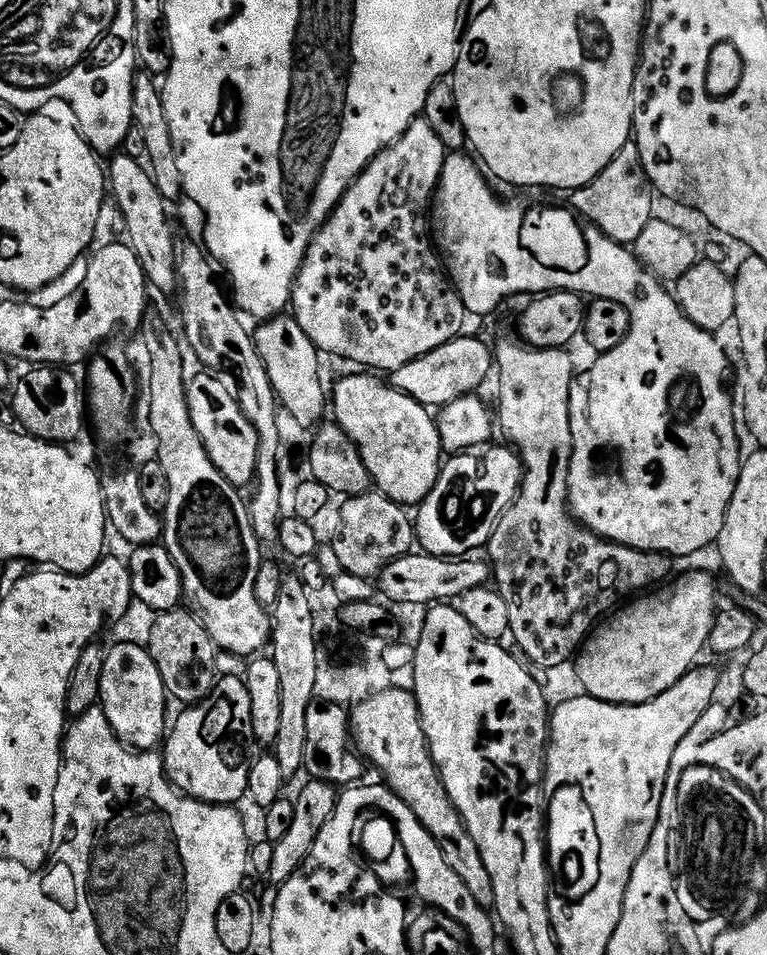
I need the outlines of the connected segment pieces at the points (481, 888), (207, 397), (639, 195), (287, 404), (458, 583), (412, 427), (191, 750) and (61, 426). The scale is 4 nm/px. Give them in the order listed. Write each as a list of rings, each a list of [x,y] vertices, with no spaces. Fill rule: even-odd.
[[[404,688],[375,692],[357,703],[350,712],[350,731],[359,755],[371,767],[373,764],[385,776],[383,779],[387,787],[398,798],[402,798],[406,806],[410,806],[418,822],[422,822],[422,826],[442,850],[450,870],[454,870],[454,874],[462,878],[466,890],[470,890],[473,895],[474,902],[481,904],[485,910],[495,909],[494,882],[490,878],[490,870],[486,870],[486,862],[482,862],[482,854],[474,843],[474,838],[470,838],[464,819],[453,806],[440,777],[440,770],[432,760],[415,695]]]
[[[204,375],[208,376],[196,376],[188,380],[188,405],[194,430],[198,430],[198,438],[202,438],[202,446],[206,446],[206,454],[210,454],[210,462],[218,466],[218,470],[237,490],[244,490],[244,487],[247,484],[249,487],[256,478],[258,434],[240,408],[237,393],[233,389],[231,392],[220,381],[223,379],[219,375]]]
[[[634,142],[622,146],[614,162],[610,162],[610,166],[606,166],[606,170],[602,170],[594,182],[571,193],[570,200],[572,211],[591,227],[602,230],[606,238],[625,246],[635,245],[642,230],[646,230],[652,221],[654,207],[654,189],[640,161],[638,146]]]
[[[291,314],[273,316],[257,328],[260,329],[254,332],[256,349],[266,366],[270,386],[276,391],[279,407],[294,414],[304,428],[315,429],[326,416],[326,388],[324,392],[324,384],[320,381],[320,349],[306,338],[306,330],[298,326],[296,317]]]
[[[416,555],[403,556],[380,571],[378,577],[380,592],[385,596],[383,599],[389,605],[424,604],[423,606],[432,606],[437,602],[456,602],[459,601],[462,594],[475,588],[483,588],[489,583],[490,568],[483,559],[481,559],[482,561],[472,561],[472,558]]]
[[[379,375],[344,376],[330,392],[330,412],[335,423],[356,443],[362,462],[372,476],[372,483],[383,496],[389,496],[396,504],[419,506],[434,490],[442,467],[442,449],[440,447],[440,429],[433,413],[424,405],[410,398],[405,392],[384,384]]]
[[[239,675],[217,679],[216,686],[210,695],[199,704],[185,707],[180,717],[175,717],[170,731],[162,744],[164,769],[168,780],[177,792],[200,800],[203,804],[239,805],[240,799],[248,796],[250,770],[254,759],[254,737],[252,719],[250,718],[250,694]]]
[[[36,366],[28,372],[20,381],[11,389],[10,403],[16,412],[16,419],[19,427],[23,429],[27,435],[34,436],[38,440],[46,440],[50,444],[58,444],[61,446],[71,445],[71,440],[76,440],[83,430],[84,424],[86,428],[86,396],[82,391],[82,384],[71,376],[71,371],[65,370],[60,366]]]

